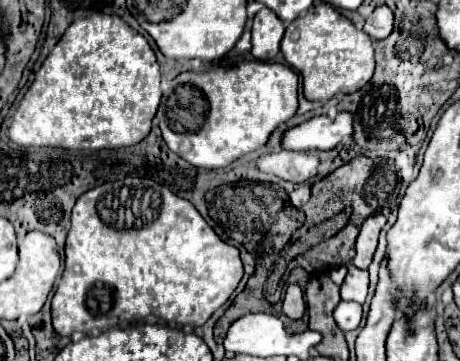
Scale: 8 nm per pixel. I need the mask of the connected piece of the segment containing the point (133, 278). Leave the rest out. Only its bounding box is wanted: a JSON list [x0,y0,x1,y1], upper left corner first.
[51,176,243,336]

